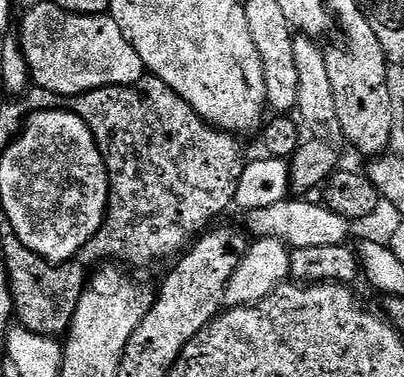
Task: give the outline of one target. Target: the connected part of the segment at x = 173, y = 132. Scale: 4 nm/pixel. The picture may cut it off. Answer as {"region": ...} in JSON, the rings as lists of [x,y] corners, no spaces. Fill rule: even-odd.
{"region":[[[144,76],[131,86],[103,87],[70,97],[67,106],[87,122],[95,142],[103,142],[103,154],[107,154],[111,178],[115,178],[115,202],[109,202],[111,222],[115,222],[113,244],[115,248],[123,248],[122,257],[133,265],[151,266],[162,258],[174,259],[184,249],[179,238],[139,238],[139,222],[147,221],[159,230],[183,230],[199,221],[213,221],[236,201],[235,193],[245,165],[245,157],[239,151],[240,139],[205,122],[161,79]],[[195,154],[203,158],[199,166],[207,174],[215,170],[215,178],[223,178],[223,186],[231,186],[231,190],[215,190],[215,194],[187,194],[187,186],[179,190],[175,158],[183,158],[183,178],[187,178],[187,158],[195,158]]]}

